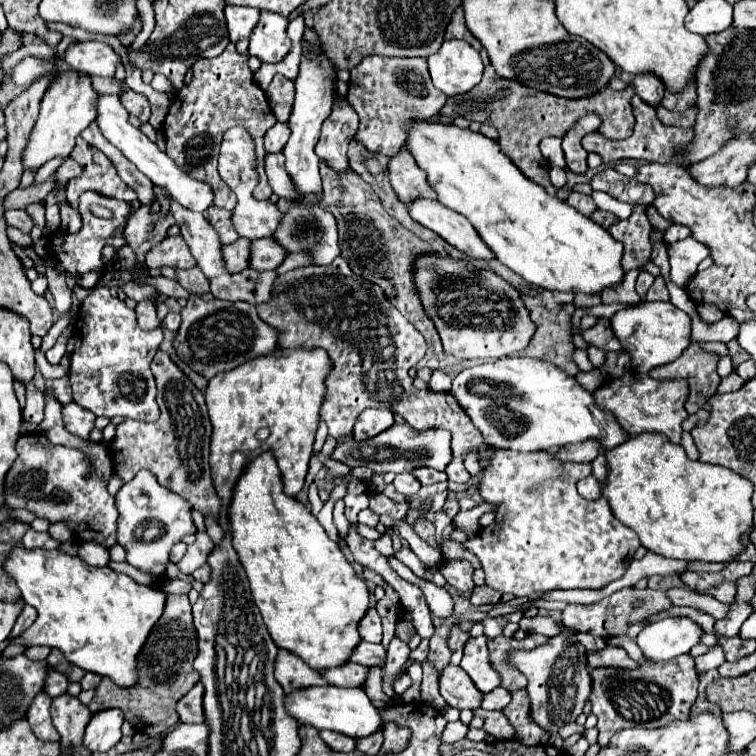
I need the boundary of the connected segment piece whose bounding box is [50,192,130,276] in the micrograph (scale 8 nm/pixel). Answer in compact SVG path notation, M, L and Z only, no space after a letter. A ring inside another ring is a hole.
M84 192L80 196L80 214L82 214L82 232L78 234L66 234L66 232L58 232L50 238L50 250L52 250L52 256L58 258L58 262L64 266L64 270L80 276L84 272L90 272L90 270L102 270L104 268L104 262L102 262L102 248L104 246L114 246L114 248L120 248L124 244L124 238L118 236L118 238L112 238L112 232L126 224L126 218L130 214L130 206L122 200L116 200L116 198L110 198L110 196L104 196L100 192ZM90 206L104 206L108 210L112 210L114 218L110 220L102 220L102 218L96 218L92 212L90 212Z

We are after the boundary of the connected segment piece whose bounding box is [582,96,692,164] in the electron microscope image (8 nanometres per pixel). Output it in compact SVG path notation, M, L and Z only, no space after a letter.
M640 96L632 98L632 110L634 110L636 126L634 126L634 134L630 138L608 140L600 132L592 132L592 134L586 134L582 138L582 146L588 152L598 152L604 162L616 162L622 158L644 158L650 162L674 162L676 164L676 158L674 158L676 150L680 150L680 146L684 146L684 142L688 142L688 138L692 138L692 128L664 126L656 118L656 106L648 106Z

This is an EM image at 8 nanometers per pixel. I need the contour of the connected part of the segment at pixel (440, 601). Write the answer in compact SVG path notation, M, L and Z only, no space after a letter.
M414 576L410 582L416 582L416 584L422 588L422 592L424 592L424 596L426 596L426 604L428 604L430 612L432 612L436 618L448 620L448 618L452 616L452 612L454 612L454 602L452 602L452 596L450 596L444 588L436 586L434 582L418 580L416 576Z

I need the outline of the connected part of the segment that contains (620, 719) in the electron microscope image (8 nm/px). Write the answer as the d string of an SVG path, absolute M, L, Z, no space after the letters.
M682 654L668 662L642 664L638 670L618 670L618 668L594 668L592 674L592 712L598 718L598 744L606 746L622 728L660 728L672 720L686 720L690 706L696 700L698 672L694 668L694 658Z

